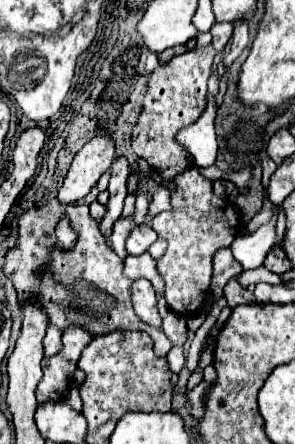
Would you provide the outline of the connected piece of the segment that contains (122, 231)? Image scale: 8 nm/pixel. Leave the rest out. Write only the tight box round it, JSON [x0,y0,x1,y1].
[111,215,135,259]

